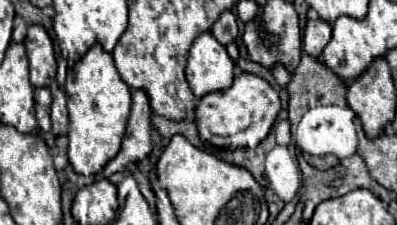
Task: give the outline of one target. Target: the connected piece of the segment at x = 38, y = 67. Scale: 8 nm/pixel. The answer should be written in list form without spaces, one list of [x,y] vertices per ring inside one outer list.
[[[30,25],[24,47],[30,61],[30,83],[34,87],[50,87],[56,79],[56,59],[46,29],[42,25]]]

